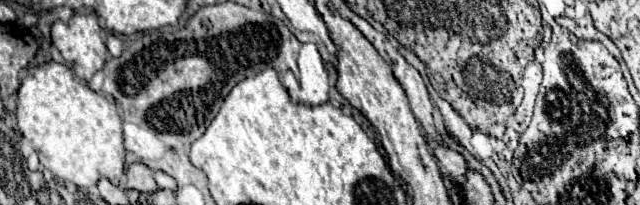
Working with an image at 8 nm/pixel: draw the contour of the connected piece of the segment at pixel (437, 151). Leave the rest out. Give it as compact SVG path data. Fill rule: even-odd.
M439 141L435 147L433 147L433 155L439 159L441 167L445 173L451 173L455 177L455 183L459 187L463 187L463 167L467 167L465 159L461 153L457 153L455 149L447 147L443 141Z

